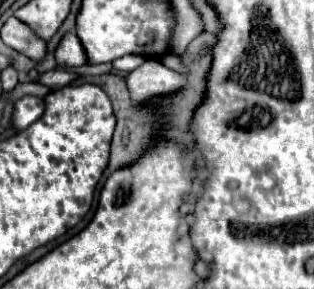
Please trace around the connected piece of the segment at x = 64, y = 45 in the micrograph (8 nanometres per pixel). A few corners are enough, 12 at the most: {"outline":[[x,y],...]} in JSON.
{"outline":[[66,34],[56,50],[60,66],[88,64],[76,34]]}

